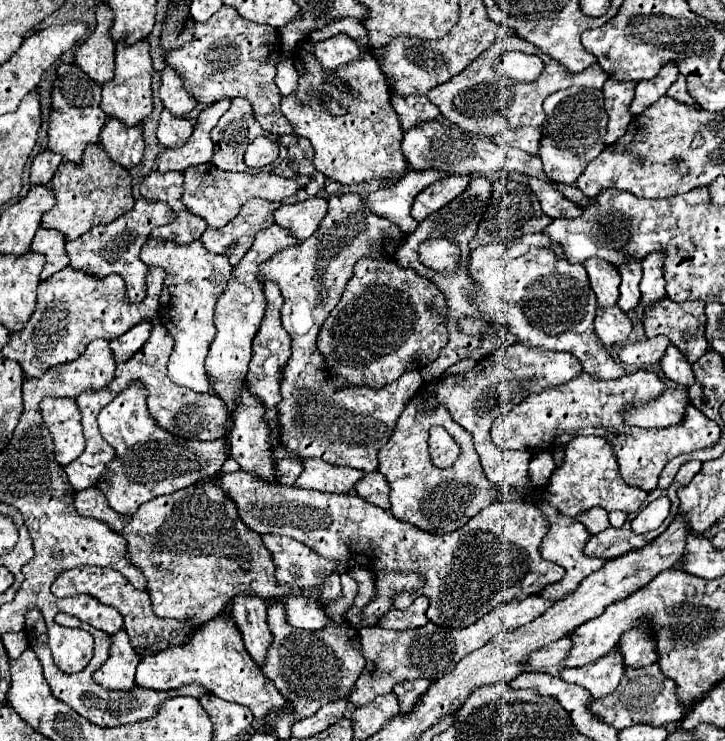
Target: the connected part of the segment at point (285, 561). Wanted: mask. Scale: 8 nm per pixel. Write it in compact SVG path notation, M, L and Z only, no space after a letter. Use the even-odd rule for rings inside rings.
M265 534L263 544L269 548L275 564L275 578L279 584L295 586L297 590L307 590L321 586L329 574L335 572L335 562L317 556L305 544L287 538Z

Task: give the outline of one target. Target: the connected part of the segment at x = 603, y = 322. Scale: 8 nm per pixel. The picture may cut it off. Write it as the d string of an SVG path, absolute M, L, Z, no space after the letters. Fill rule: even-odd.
M617 306L597 308L595 332L603 340L605 348L611 350L615 346L615 342L625 342L625 338L631 334L631 320Z

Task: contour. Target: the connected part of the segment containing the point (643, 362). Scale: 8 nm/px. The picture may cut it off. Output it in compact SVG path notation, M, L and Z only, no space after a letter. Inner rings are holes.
M657 336L651 340L633 342L633 344L623 346L617 352L617 358L627 366L651 366L659 362L667 346L669 346L669 340L665 336Z

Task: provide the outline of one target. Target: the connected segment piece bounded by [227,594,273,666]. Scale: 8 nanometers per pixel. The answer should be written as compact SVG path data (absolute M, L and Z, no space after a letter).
M235 596L227 606L237 628L243 634L243 642L251 658L261 666L265 662L265 652L271 644L273 634L267 626L267 602L255 596Z

